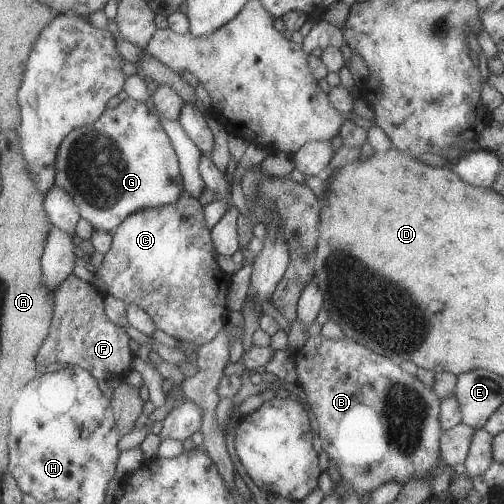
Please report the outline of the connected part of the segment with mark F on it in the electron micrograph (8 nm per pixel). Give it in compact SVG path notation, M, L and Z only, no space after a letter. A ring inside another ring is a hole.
M69 274L55 286L53 296L51 326L41 348L35 354L36 364L41 369L55 362L77 365L90 372L98 382L109 377L124 378L132 370L130 362L134 355L127 346L128 335L125 329L109 321L103 312L102 292L91 282Z

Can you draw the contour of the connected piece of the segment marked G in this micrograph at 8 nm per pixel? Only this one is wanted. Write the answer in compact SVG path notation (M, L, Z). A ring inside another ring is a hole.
M131 97L119 101L115 108L105 109L93 122L74 128L63 137L57 148L54 182L61 186L75 202L79 216L91 224L93 230L111 232L129 214L143 208L157 208L179 198L182 187L177 155L161 124L143 102Z

